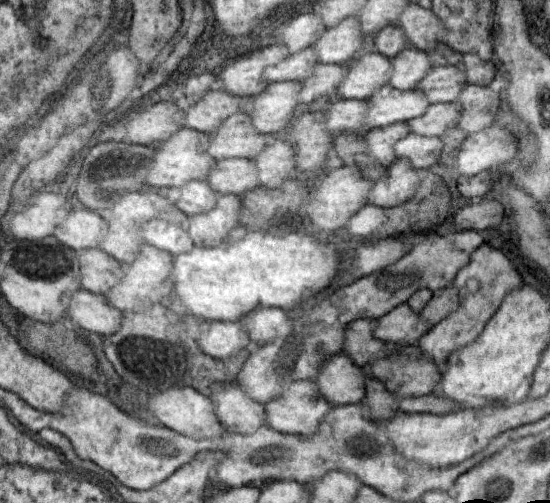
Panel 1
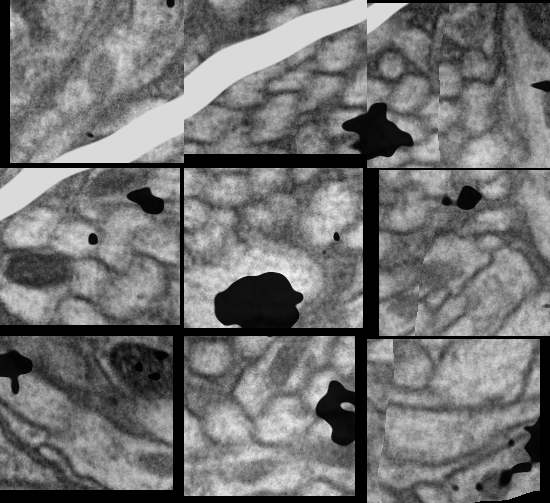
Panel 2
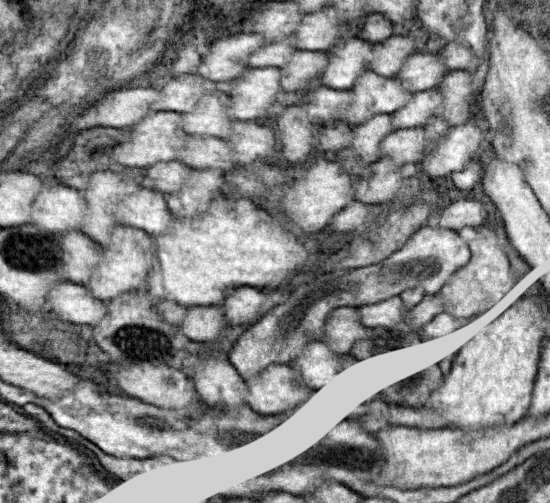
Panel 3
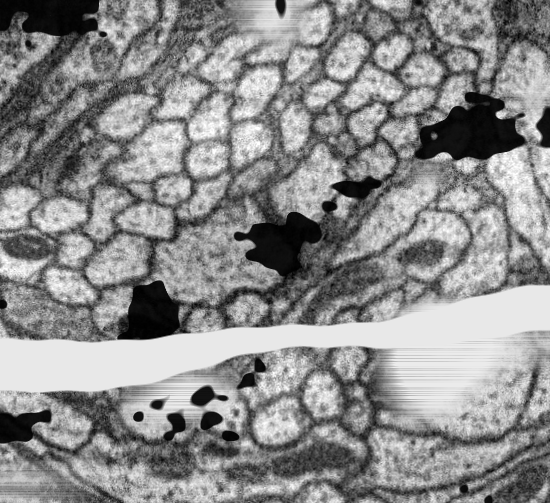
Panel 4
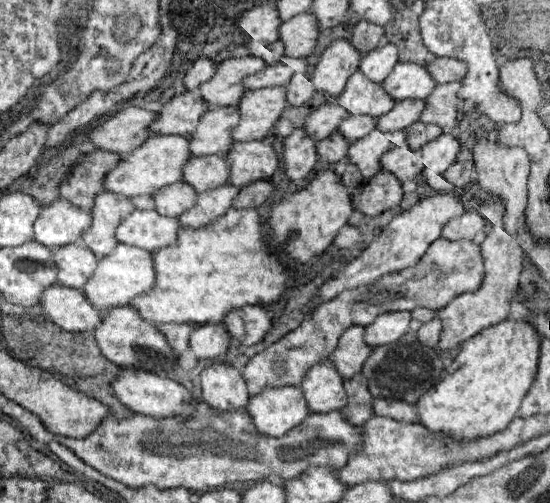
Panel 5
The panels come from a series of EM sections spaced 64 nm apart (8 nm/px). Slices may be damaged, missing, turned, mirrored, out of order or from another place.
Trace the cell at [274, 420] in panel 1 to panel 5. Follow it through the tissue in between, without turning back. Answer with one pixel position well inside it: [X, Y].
[277, 411]

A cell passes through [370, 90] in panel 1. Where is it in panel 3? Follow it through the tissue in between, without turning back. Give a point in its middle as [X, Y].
[355, 55]

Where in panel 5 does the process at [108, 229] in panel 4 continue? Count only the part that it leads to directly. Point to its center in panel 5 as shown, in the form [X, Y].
[108, 210]

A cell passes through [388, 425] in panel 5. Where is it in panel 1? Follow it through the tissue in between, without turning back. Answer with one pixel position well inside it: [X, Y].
[439, 441]

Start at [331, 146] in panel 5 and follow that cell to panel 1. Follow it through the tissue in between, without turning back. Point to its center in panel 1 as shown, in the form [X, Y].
[349, 145]

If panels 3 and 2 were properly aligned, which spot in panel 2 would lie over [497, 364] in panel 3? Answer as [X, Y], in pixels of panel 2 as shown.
[489, 356]

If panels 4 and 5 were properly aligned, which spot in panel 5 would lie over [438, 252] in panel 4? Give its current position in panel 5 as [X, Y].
[448, 279]

